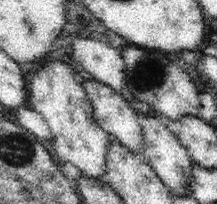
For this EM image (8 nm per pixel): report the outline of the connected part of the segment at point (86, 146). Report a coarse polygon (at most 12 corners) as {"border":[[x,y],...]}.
{"border":[[43,62],[28,103],[59,161],[101,179],[114,138],[70,64]]}

